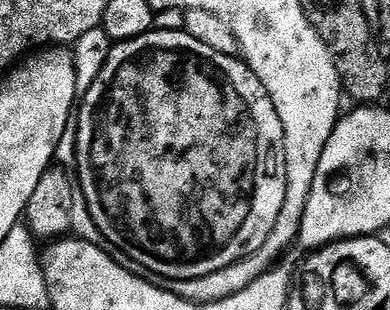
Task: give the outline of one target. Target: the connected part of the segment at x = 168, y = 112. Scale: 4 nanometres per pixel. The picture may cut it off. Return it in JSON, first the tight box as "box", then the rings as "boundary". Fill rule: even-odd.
{"box":[74,28,288,279],"boundary":[[[153,28],[151,33],[143,33],[141,37],[115,42],[100,74],[79,102],[74,133],[75,129],[74,173],[77,173],[75,176],[83,204],[84,201],[88,204],[88,213],[100,228],[101,235],[109,241],[107,244],[117,254],[131,255],[142,261],[142,270],[149,274],[170,279],[198,279],[219,269],[236,267],[240,260],[254,254],[267,240],[271,240],[288,190],[285,131],[266,87],[262,87],[258,75],[254,75],[252,68],[239,56],[231,57],[222,51],[214,51],[214,47],[206,47],[206,43],[198,43],[198,39],[178,29]]]}

